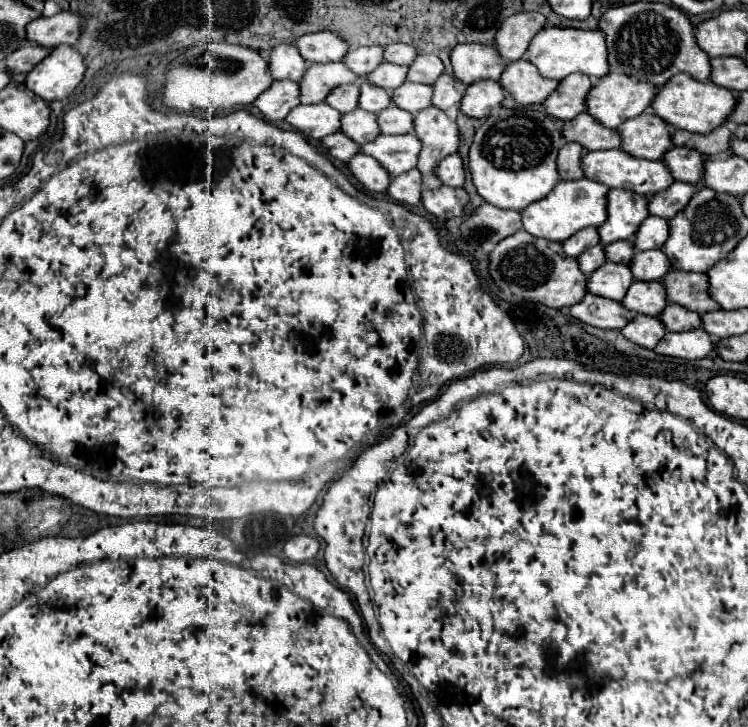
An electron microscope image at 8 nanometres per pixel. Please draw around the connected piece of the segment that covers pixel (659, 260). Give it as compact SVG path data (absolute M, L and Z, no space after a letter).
M648 250L648 252L636 252L628 268L634 280L652 282L660 280L660 276L664 276L670 270L670 262L662 250Z

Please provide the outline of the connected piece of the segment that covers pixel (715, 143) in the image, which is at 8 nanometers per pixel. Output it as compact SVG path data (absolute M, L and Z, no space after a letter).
M726 124L714 128L708 134L690 134L684 130L674 130L672 144L698 150L704 156L722 156L730 154L730 130Z

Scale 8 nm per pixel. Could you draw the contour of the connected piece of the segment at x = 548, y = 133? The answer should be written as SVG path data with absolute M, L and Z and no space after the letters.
M540 106L496 108L476 130L468 168L476 192L496 208L524 210L536 200L542 200L560 180L556 170L556 156L562 134L556 122Z

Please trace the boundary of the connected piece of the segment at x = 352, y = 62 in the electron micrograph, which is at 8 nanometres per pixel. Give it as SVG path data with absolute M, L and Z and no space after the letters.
M368 46L368 48L352 48L348 52L348 56L344 56L344 64L348 68L352 68L354 74L364 76L366 72L372 72L372 68L376 68L376 64L382 64L382 50L380 46Z

